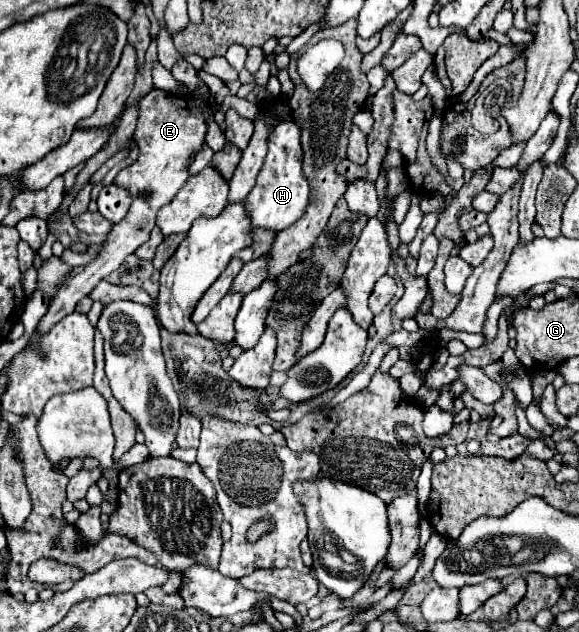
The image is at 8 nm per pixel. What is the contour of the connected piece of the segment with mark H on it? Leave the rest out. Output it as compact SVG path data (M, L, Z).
M293 121L279 123L269 137L269 153L259 171L257 183L245 199L253 227L265 227L273 231L287 229L305 213L309 189L311 187L307 185L307 177L303 175L303 149L299 127Z

